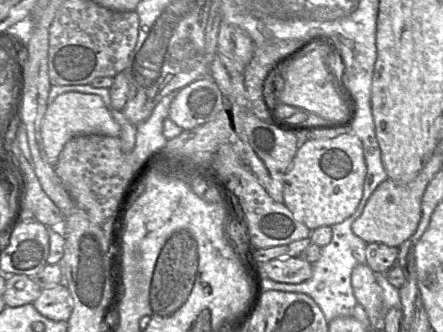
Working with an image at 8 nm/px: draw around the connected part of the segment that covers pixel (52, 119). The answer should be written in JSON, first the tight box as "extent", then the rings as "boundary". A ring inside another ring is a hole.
{"extent":[41,92,120,169],"boundary":[[[68,92],[59,95],[47,106],[41,127],[41,137],[48,161],[55,169],[55,164],[60,153],[71,138],[89,134],[119,137],[120,130],[120,125],[113,119],[100,96],[80,92]]]}

